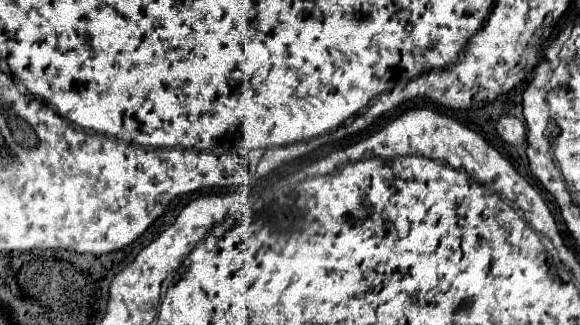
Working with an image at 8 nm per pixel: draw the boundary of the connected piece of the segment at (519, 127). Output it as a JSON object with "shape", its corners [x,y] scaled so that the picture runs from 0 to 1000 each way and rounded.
{"shape":[[[864,360],[857,378],[857,409],[878,446],[905,440],[905,385],[891,360]]]}

